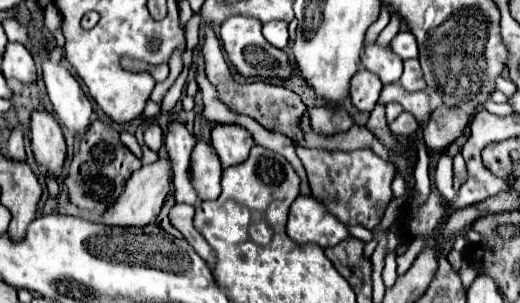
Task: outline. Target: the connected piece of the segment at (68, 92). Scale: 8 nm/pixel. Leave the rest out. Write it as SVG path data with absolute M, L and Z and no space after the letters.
M44 47L34 49L42 57L44 83L48 89L50 103L58 121L74 135L78 141L92 123L92 103L84 95L76 77L64 65L52 65L48 61L48 51Z

